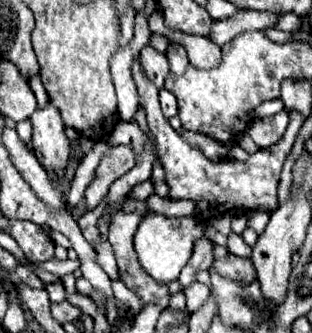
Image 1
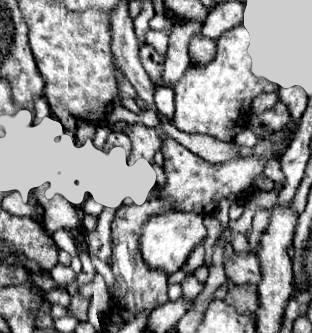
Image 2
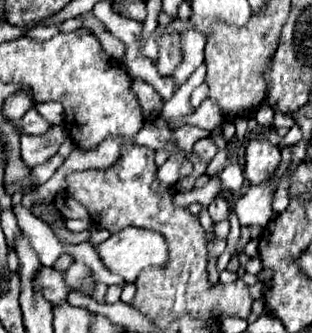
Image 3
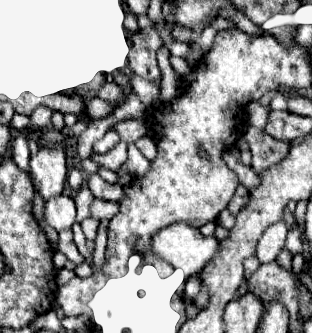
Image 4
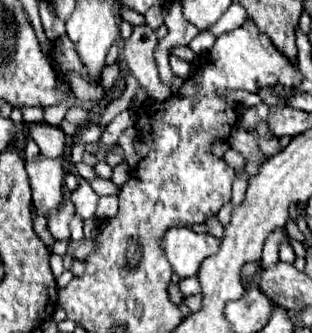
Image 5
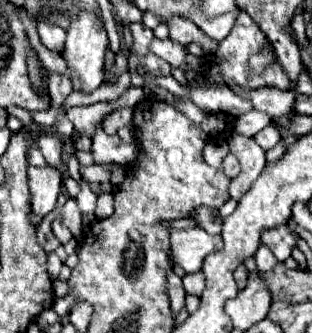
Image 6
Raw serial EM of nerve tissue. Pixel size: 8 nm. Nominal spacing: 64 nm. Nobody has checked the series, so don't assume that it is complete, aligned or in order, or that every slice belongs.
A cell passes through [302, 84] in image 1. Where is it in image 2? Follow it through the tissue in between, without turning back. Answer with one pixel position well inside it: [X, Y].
[293, 92]

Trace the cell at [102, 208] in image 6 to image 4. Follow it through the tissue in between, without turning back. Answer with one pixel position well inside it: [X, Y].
[102, 210]

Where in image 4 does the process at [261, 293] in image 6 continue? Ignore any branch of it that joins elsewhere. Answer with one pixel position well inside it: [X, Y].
[242, 316]

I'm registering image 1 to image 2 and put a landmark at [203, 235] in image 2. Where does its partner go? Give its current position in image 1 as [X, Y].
[202, 243]

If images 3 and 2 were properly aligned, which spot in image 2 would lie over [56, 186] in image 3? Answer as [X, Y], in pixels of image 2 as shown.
[251, 176]

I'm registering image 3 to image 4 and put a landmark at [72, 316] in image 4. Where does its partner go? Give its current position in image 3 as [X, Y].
[242, 319]

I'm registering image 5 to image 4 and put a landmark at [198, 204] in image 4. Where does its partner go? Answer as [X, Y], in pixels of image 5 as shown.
[197, 205]

